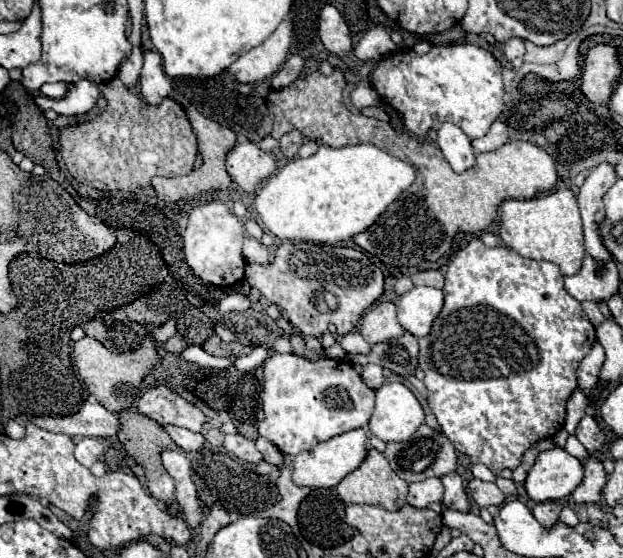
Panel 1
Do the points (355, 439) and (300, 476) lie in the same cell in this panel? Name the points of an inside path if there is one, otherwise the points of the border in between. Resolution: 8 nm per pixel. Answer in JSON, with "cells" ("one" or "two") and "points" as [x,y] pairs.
{"cells":"one","points":[[338,454],[329,469]]}

